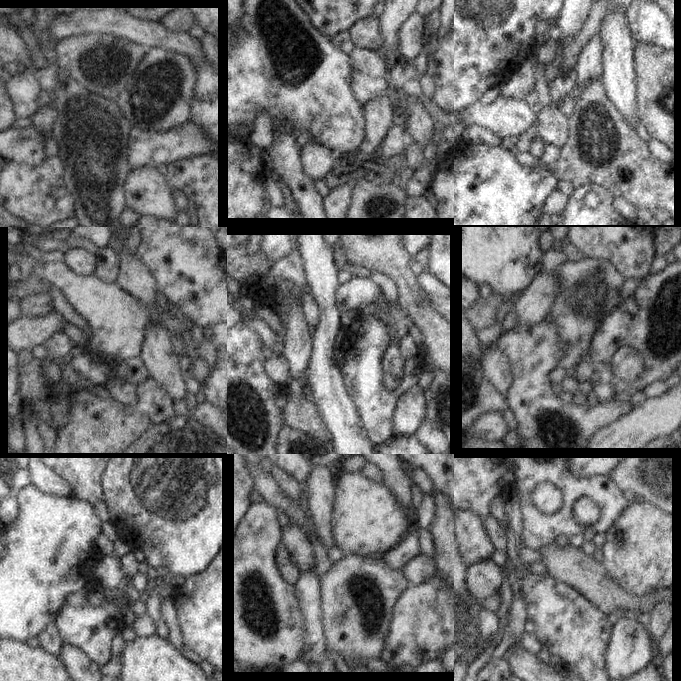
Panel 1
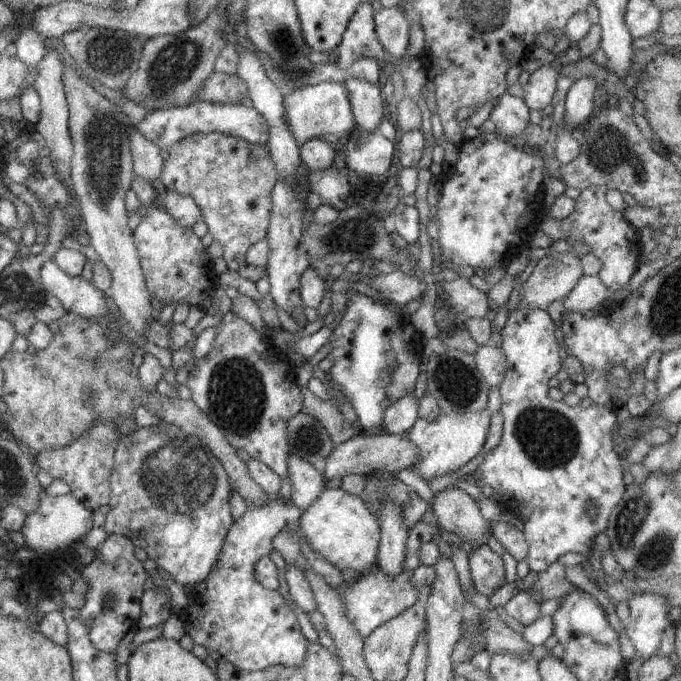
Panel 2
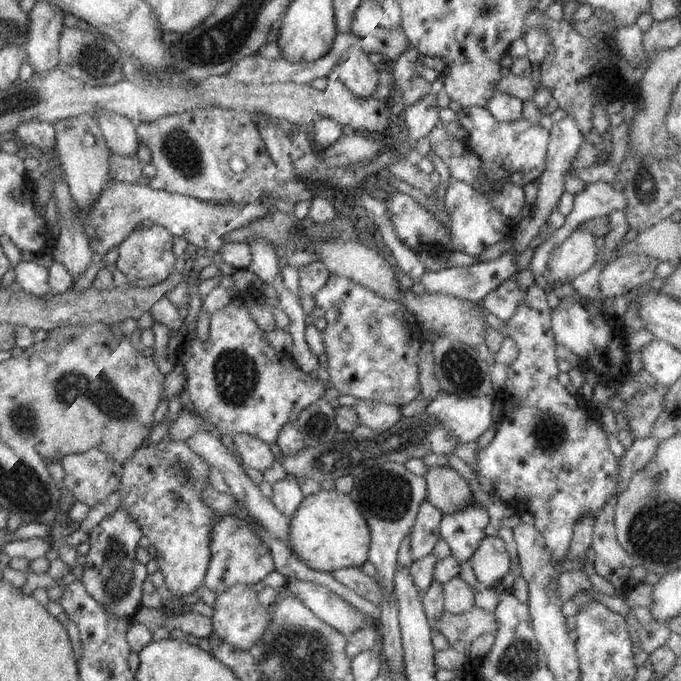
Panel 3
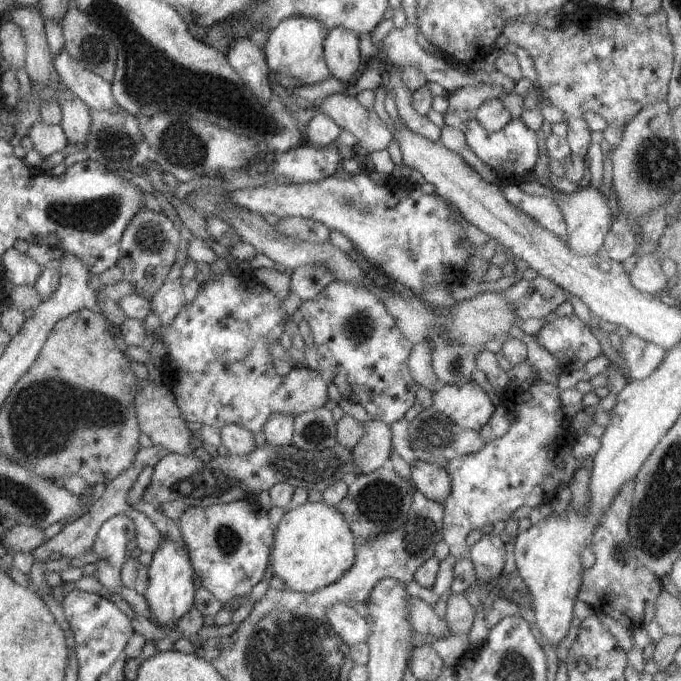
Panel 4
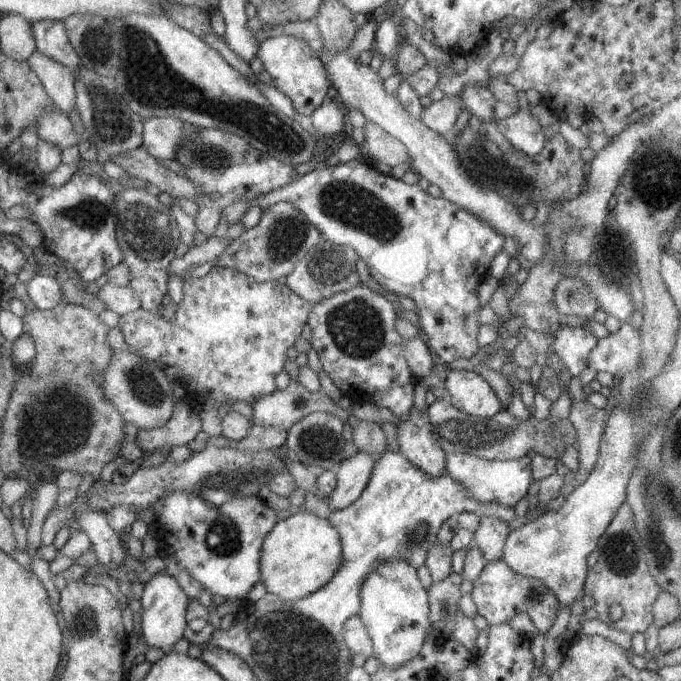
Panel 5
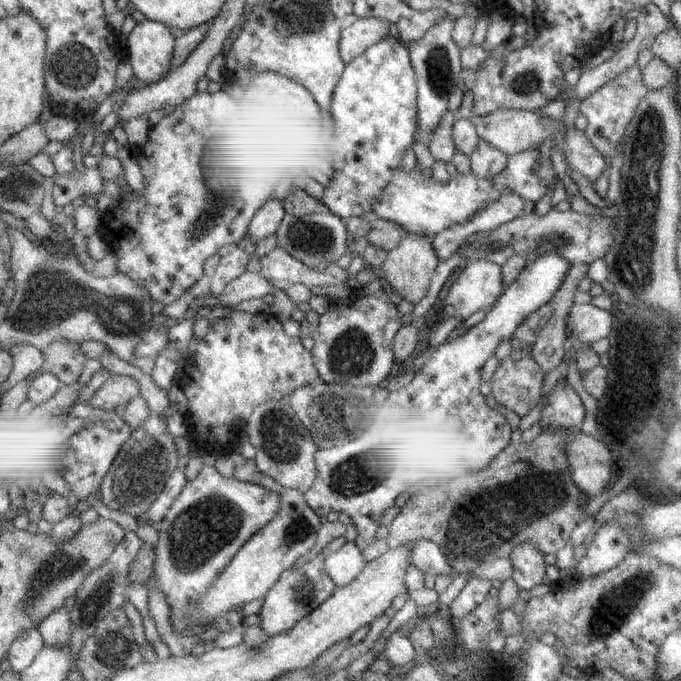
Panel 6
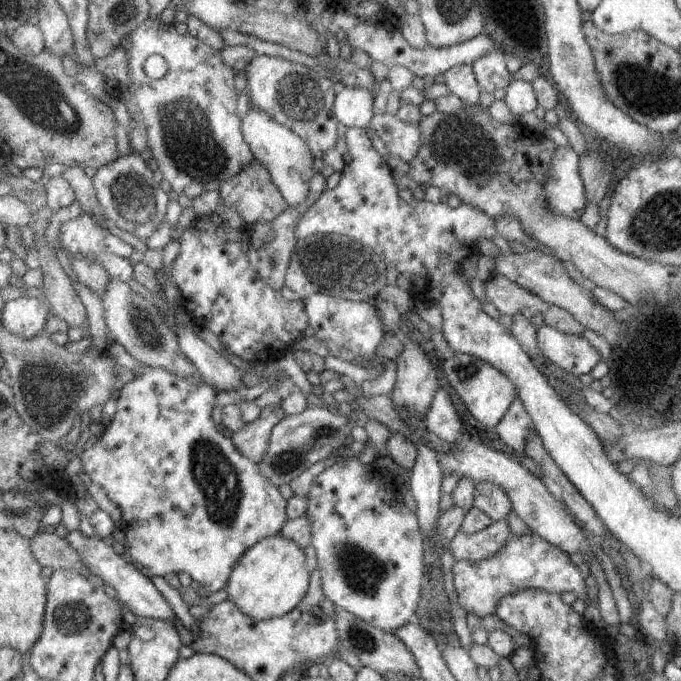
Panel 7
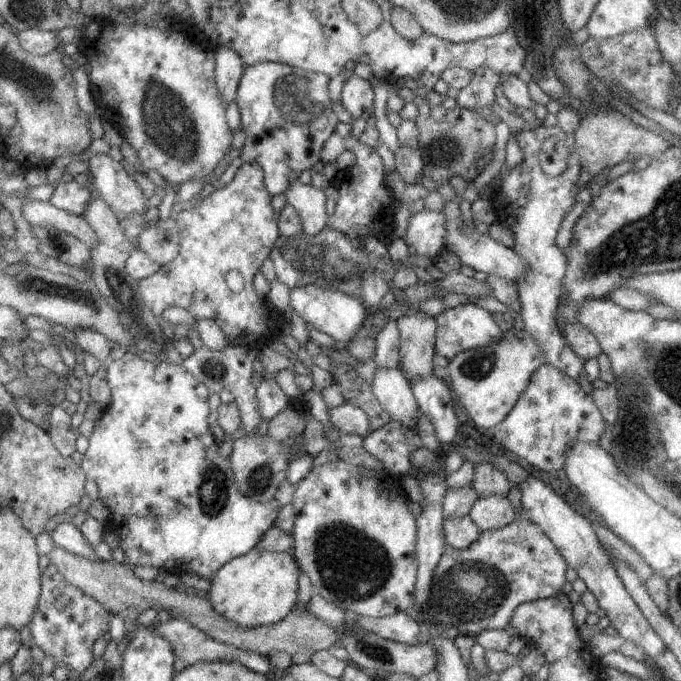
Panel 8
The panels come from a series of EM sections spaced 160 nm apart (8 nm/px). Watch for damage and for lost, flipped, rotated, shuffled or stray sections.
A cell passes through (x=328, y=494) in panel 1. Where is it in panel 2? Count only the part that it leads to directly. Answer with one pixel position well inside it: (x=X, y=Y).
(x=305, y=483)

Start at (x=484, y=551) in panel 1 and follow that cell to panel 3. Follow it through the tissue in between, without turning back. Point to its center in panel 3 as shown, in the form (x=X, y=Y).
(x=446, y=490)

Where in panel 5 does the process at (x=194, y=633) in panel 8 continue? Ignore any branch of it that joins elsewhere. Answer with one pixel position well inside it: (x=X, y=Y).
(x=297, y=649)

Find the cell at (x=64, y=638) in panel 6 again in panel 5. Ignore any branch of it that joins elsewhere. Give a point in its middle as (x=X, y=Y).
(x=58, y=81)

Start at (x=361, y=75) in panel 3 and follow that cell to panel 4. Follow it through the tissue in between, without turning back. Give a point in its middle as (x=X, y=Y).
(x=341, y=49)

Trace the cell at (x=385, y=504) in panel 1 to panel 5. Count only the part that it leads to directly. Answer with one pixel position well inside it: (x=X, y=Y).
(x=301, y=555)

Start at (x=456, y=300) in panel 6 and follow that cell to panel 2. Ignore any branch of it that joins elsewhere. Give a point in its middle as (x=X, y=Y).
(x=447, y=442)

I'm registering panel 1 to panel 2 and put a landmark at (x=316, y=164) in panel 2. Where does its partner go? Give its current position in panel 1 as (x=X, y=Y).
(x=317, y=155)

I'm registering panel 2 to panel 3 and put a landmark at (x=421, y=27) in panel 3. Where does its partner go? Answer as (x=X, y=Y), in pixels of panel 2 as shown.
(x=416, y=34)

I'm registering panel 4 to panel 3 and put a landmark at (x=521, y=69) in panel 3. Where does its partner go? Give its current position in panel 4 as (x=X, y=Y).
(x=516, y=76)

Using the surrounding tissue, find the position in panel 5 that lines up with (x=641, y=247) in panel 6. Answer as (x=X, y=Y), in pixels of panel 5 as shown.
(x=644, y=428)

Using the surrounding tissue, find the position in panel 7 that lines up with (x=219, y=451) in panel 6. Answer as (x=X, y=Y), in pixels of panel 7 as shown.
(x=218, y=233)

